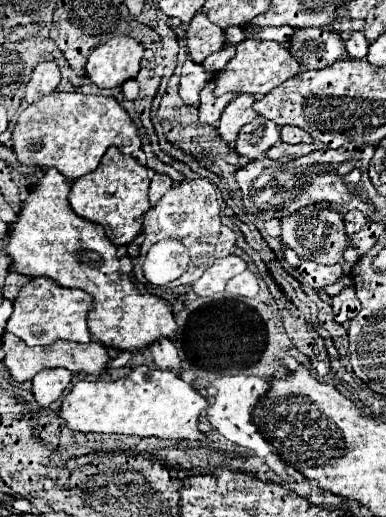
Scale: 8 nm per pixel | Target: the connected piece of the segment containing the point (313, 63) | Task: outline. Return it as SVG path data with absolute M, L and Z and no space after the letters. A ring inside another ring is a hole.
M323 28L297 30L291 36L291 42L287 42L287 50L301 64L301 68L309 70L321 70L339 58L347 58L341 36Z

